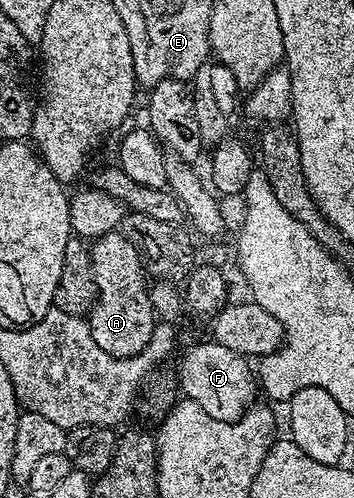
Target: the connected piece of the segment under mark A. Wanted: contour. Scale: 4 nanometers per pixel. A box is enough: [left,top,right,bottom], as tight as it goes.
[87,230,158,358]

